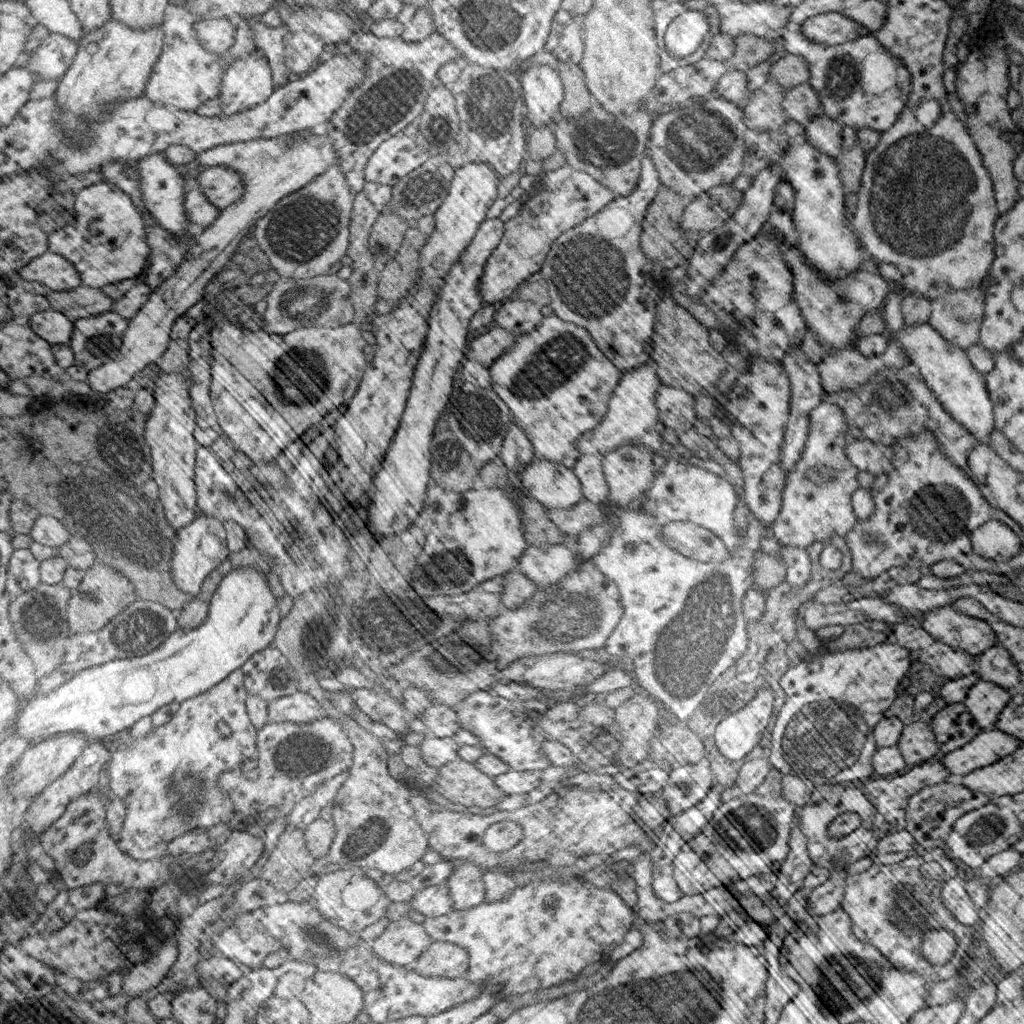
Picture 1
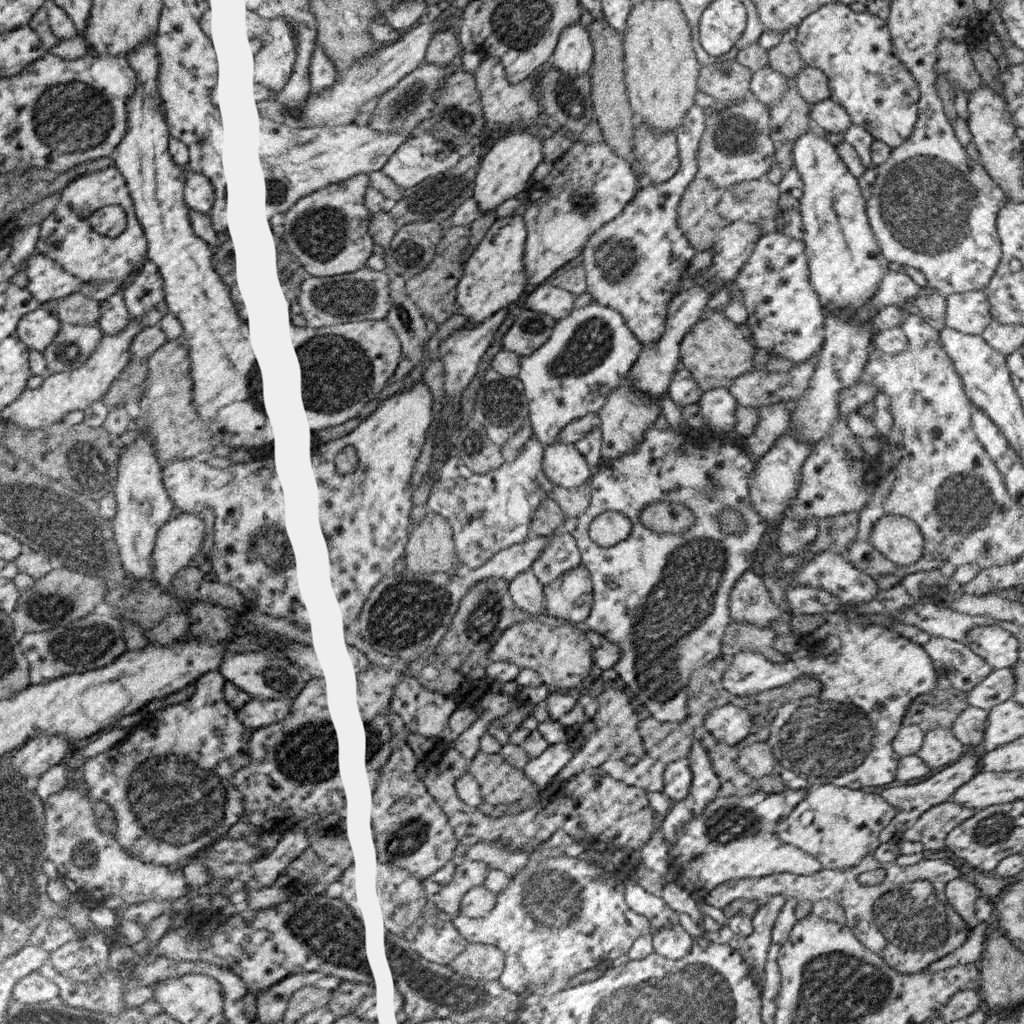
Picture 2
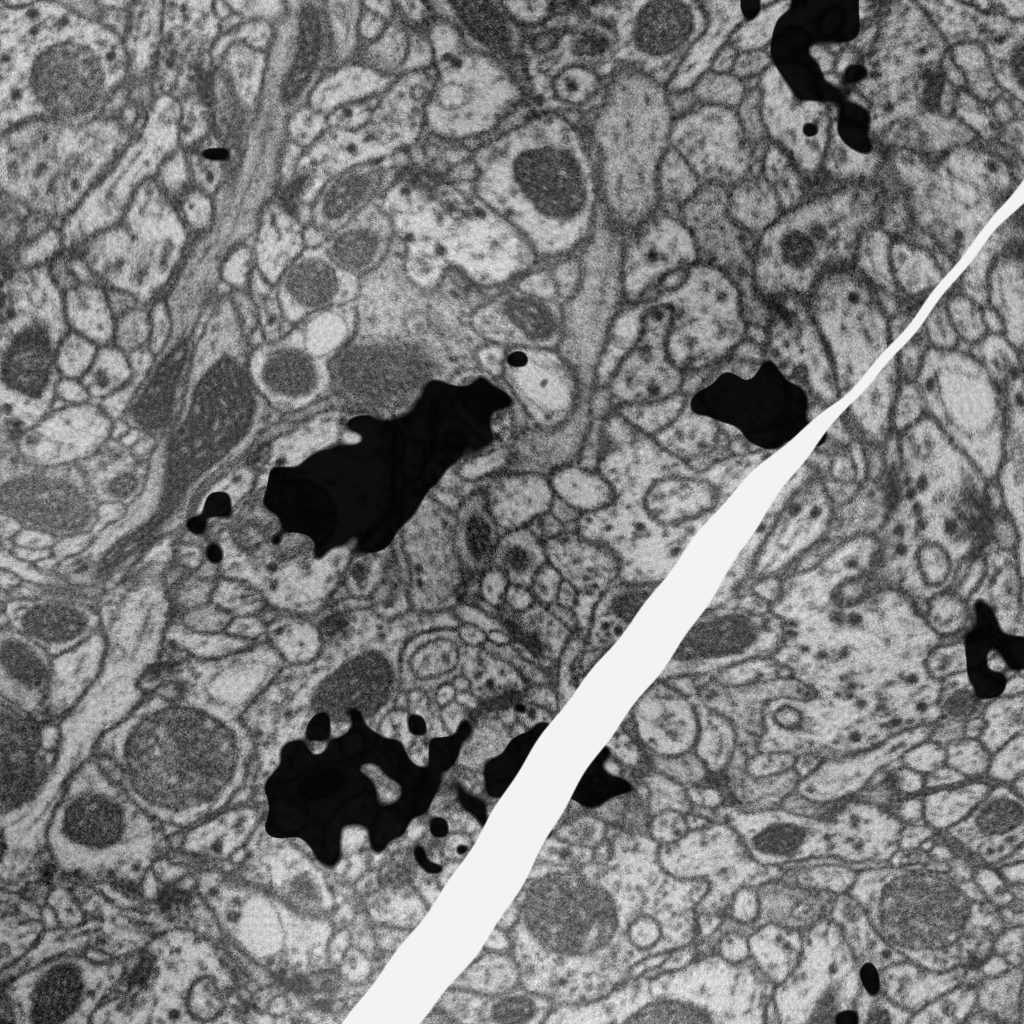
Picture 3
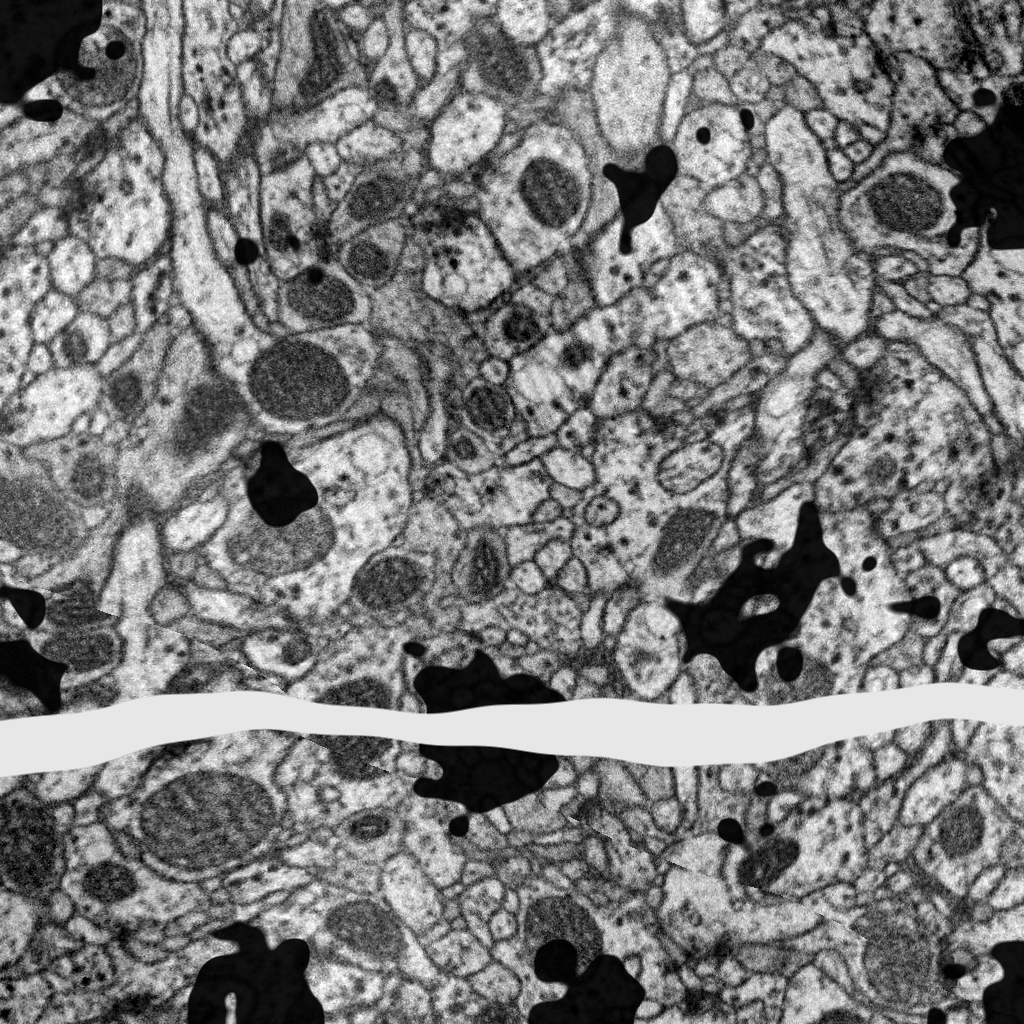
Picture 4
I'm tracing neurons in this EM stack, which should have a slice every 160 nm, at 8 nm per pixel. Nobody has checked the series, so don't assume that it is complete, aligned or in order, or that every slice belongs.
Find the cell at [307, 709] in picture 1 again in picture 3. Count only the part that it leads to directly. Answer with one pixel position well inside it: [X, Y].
[203, 645]

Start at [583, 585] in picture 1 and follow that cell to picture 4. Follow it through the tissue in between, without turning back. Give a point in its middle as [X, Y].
[573, 579]

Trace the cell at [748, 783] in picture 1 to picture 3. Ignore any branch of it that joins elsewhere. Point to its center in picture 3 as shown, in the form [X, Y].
[765, 764]

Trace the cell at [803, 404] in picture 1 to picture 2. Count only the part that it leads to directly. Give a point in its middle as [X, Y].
[774, 485]

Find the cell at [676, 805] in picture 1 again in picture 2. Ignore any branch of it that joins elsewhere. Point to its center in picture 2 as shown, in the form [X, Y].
[678, 776]

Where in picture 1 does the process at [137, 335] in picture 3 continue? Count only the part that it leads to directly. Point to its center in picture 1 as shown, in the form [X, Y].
[83, 302]

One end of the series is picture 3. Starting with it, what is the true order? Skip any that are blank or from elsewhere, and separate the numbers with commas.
3, 4, 2, 1

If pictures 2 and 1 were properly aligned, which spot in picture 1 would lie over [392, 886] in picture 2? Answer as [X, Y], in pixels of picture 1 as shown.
[357, 883]

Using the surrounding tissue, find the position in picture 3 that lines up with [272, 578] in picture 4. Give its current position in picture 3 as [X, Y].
[282, 558]

